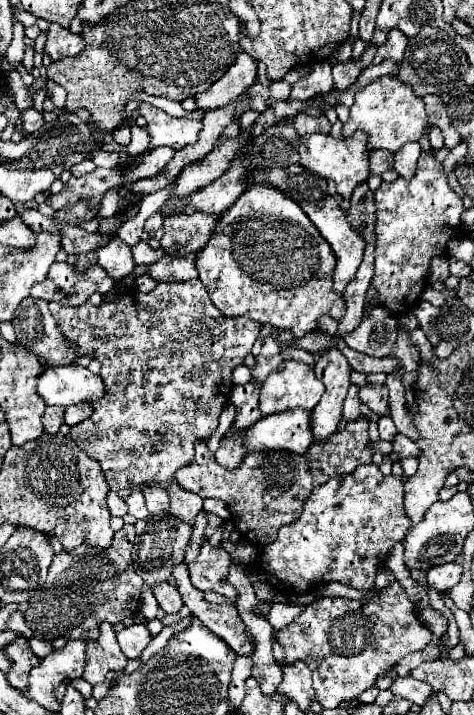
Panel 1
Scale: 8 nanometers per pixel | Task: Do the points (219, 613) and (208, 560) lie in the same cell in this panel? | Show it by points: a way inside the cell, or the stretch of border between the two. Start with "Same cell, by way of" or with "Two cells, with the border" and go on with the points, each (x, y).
Two cells, with the border (225, 601), (227, 601), (227, 603), (235, 605)

